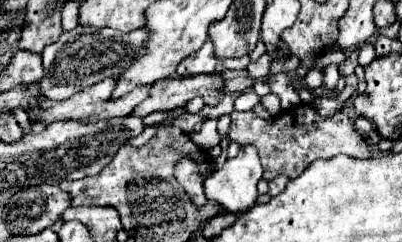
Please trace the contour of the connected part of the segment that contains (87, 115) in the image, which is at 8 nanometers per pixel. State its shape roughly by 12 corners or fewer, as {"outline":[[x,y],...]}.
{"outline":[[104,79],[66,101],[40,101],[30,123],[96,123],[126,117],[148,87],[110,99],[116,79]]}

